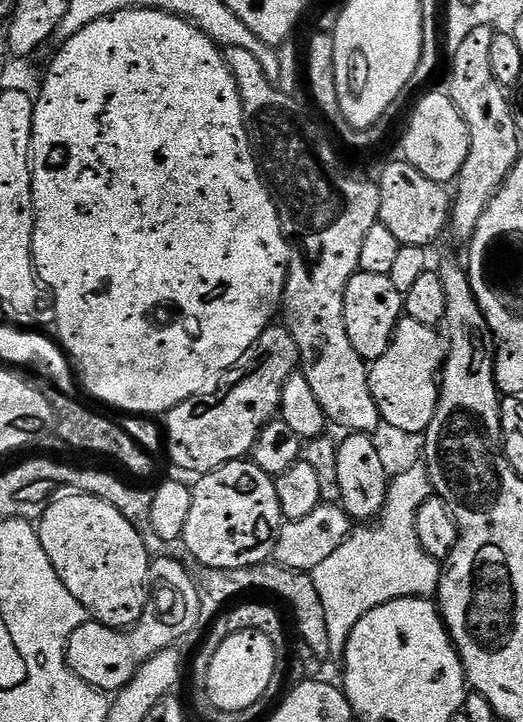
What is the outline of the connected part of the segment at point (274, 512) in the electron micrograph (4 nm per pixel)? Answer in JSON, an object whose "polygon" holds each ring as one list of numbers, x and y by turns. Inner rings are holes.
{"polygon":[[245,458,205,472,197,480,200,481,191,485,190,518,186,518,182,537,192,560,197,565,222,570,238,570,271,561,280,528,285,524,275,479]]}

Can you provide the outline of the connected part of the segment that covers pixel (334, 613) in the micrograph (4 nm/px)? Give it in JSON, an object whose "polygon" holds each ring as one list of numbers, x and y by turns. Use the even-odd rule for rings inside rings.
{"polygon":[[418,463,412,470,408,470,404,474,391,477,384,511,378,517,379,523,375,526,361,527,364,528,361,532,353,531,330,558,310,573,314,586,321,595,323,609,326,612,326,625,333,657,343,657,344,647,348,644,352,628,358,626,358,622,370,610,391,600,405,600,407,596,435,597,436,591,440,588,442,564,441,561,430,558,430,554,426,554,422,550,422,542,418,542,418,530,416,529,416,511,433,494,428,469,424,467,423,463]]}

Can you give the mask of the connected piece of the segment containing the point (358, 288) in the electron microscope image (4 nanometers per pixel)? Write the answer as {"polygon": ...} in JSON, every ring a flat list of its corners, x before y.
{"polygon":[[358,271,350,278,344,295,346,334,350,334,350,346,365,362,382,358,396,333,398,322,405,315,404,293,399,292,394,282,382,274]]}

